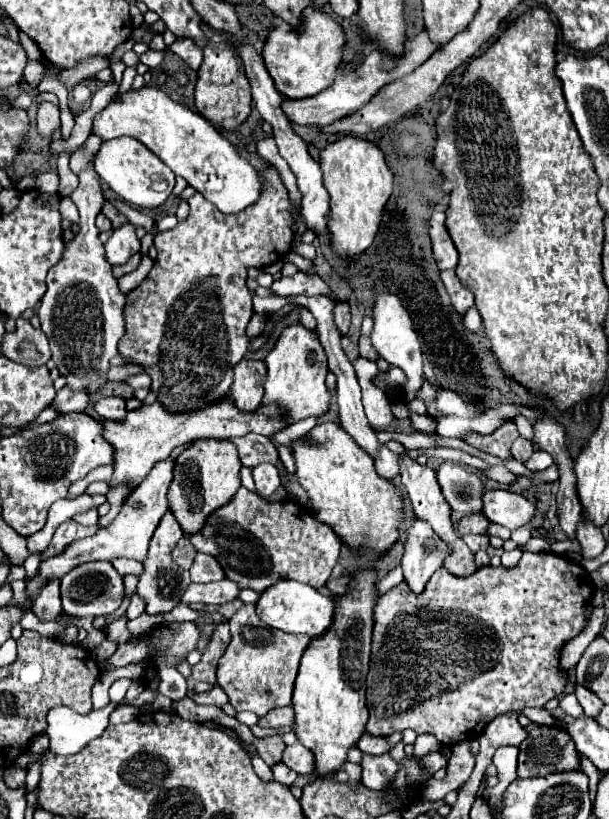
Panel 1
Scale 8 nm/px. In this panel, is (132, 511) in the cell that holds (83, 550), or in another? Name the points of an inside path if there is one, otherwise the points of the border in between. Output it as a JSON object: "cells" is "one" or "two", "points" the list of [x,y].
{"cells":"one","points":[[88,545],[108,540]]}

